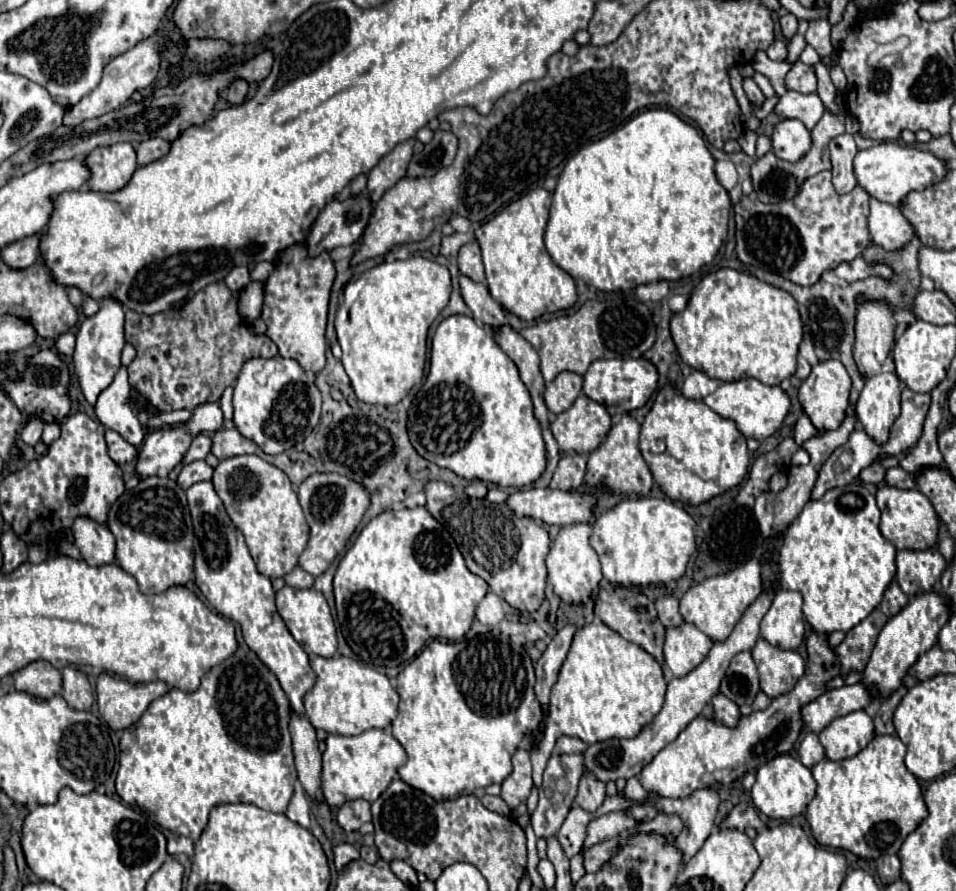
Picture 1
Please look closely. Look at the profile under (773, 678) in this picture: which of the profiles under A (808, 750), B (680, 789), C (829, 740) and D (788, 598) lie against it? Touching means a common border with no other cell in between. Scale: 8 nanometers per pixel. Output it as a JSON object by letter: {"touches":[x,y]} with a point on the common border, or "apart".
{"A":"apart","B":{"touches":[790,690]},"C":"apart","D":{"touches":[776,646]}}

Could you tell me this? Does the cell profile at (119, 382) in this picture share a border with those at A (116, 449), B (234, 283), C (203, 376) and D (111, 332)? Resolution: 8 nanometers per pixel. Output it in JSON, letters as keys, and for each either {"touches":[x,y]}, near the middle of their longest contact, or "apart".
{"A":{"touches":[123,437]},"B":"apart","C":{"touches":[129,381]},"D":{"touches":[106,386]}}

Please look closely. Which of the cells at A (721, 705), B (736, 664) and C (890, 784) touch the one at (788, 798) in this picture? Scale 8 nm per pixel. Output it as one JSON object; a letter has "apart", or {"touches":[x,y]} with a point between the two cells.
{"A":"apart","B":"apart","C":{"touches":[815,791]}}

